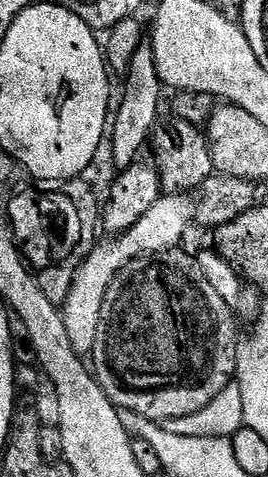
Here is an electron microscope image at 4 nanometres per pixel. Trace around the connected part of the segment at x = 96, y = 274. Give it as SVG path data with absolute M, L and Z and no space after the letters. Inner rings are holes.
M189 193L166 194L159 198L132 228L122 231L121 234L111 237L110 242L102 242L82 263L74 274L74 279L68 282L66 297L61 303L60 309L64 328L68 330L68 340L72 342L72 348L76 353L89 356L94 350L94 345L99 345L102 334L102 305L104 296L112 284L112 280L128 264L132 264L138 258L147 258L153 254L163 254L166 250L181 247L182 237L186 234L190 222L196 218L196 202Z

